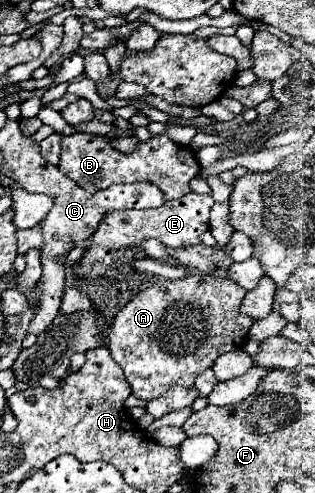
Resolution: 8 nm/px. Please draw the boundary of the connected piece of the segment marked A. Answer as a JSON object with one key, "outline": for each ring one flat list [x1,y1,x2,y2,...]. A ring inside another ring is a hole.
{"outline":[[188,274,182,280,162,280,146,290,138,292,112,320,107,335,111,356,124,370,124,376,136,398,152,400,164,396,172,384,194,386,198,374,212,368,216,358,224,352,242,348,248,340,248,330,256,322,254,318,240,314,240,302,246,290,226,278,214,278,204,274]]}

